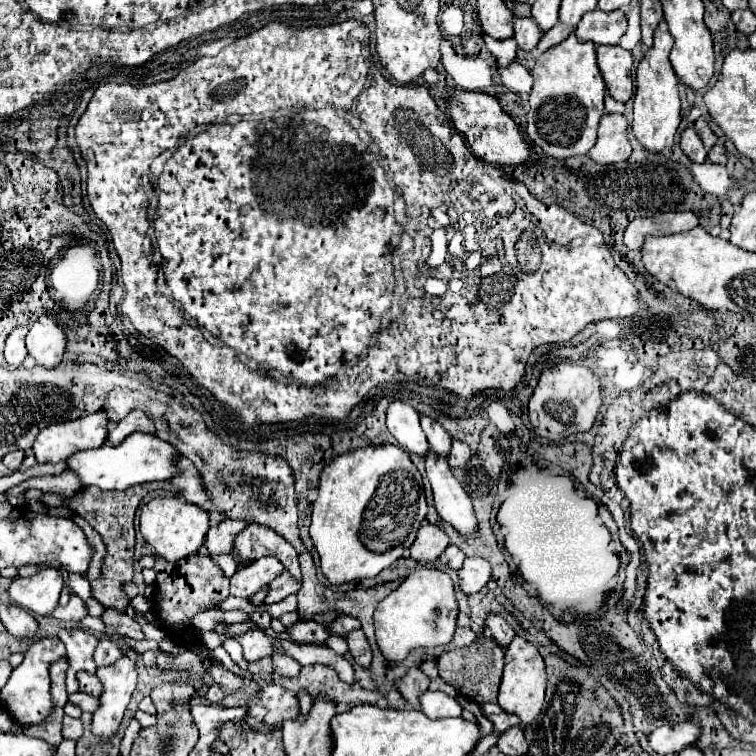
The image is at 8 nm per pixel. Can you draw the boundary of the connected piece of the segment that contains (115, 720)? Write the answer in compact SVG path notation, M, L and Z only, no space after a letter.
M128 656L120 658L110 666L98 666L96 676L100 678L104 690L100 694L100 708L94 712L92 732L100 738L112 738L136 688L138 672L136 662Z

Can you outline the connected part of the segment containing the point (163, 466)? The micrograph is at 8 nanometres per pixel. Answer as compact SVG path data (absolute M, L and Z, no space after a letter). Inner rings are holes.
M134 432L118 446L106 444L94 450L82 450L72 454L66 462L68 462L68 468L80 476L84 486L98 486L102 490L126 490L134 484L164 482L178 476L176 460L180 456L182 454L174 446L170 446L170 442L160 440L158 436L152 436L152 434Z

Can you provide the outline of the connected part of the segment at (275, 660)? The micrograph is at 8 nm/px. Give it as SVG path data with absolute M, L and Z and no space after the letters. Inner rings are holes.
M274 652L274 656L272 656L272 666L274 666L274 672L276 672L276 674L280 674L280 676L290 676L290 678L298 676L298 670L300 670L300 664L298 664L292 656L288 656L288 654L284 654L284 652Z

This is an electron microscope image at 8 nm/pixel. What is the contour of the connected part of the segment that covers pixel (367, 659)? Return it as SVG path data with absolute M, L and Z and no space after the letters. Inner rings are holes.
M360 628L348 634L348 646L350 646L348 654L356 662L360 662L360 666L370 666L370 662L372 662L372 648L370 648L370 644L368 644L368 640L362 634Z

